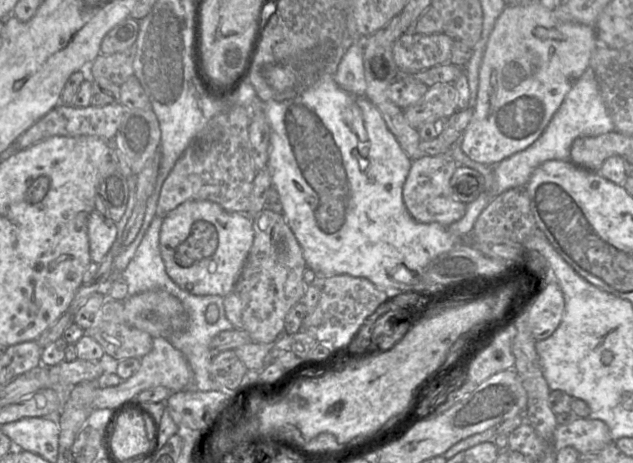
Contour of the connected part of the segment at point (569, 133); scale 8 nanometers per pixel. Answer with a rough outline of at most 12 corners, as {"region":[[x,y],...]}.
{"region":[[588,66],[541,136],[495,165],[491,190],[449,232],[470,242],[496,196],[524,188],[547,161],[569,160],[575,139],[615,127]]}

